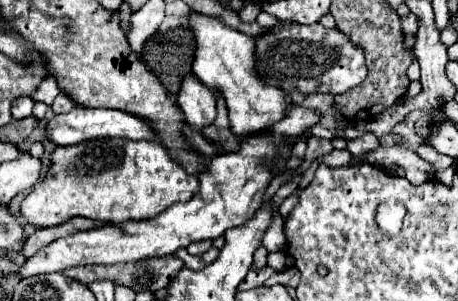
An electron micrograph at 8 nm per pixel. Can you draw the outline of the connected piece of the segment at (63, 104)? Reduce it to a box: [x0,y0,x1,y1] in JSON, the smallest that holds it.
[51,91,75,113]

